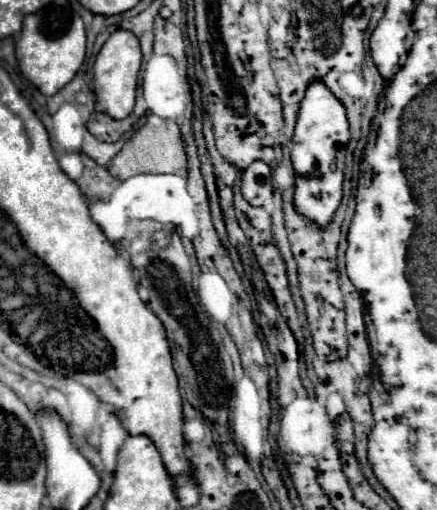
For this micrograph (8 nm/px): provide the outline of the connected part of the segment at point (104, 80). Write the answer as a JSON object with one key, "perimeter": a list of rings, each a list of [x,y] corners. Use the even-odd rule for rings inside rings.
{"perimeter":[[[115,30],[109,40],[103,44],[97,60],[93,64],[93,90],[97,96],[97,104],[103,112],[113,116],[115,120],[123,120],[133,112],[135,106],[135,90],[137,90],[137,74],[141,68],[141,48],[139,40],[133,32]]]}

